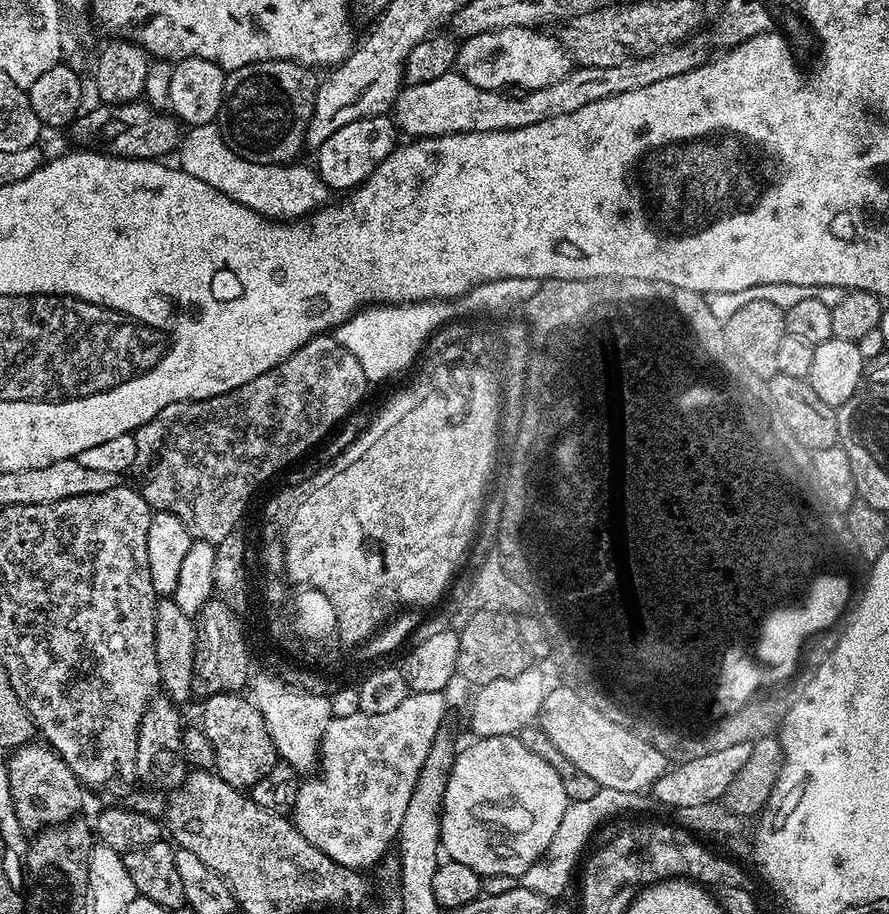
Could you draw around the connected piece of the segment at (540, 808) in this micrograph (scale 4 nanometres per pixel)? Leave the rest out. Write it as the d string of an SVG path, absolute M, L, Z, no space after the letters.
M517 735L514 736L485 736L483 738L473 739L473 744L465 752L461 751L452 763L452 772L448 776L445 786L444 805L440 812L440 840L439 847L445 852L448 860L462 863L470 866L471 870L477 872L481 878L489 876L498 876L501 878L518 878L530 870L538 861L544 859L544 853L551 848L554 842L554 834L558 834L558 826L562 822L562 814L566 814L570 803L566 792L563 790L562 778L559 777L558 770L544 761L537 753L531 753L519 740Z

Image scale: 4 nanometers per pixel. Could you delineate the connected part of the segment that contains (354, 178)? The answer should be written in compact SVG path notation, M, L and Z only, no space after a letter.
M387 115L356 119L342 126L342 130L334 130L334 134L330 134L330 138L326 138L326 142L322 142L315 153L319 179L332 190L352 190L363 185L363 180L367 176L369 179L376 167L397 147L396 134L398 128Z

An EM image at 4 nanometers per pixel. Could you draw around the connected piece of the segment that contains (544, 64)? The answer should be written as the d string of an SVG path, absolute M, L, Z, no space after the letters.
M531 27L499 28L480 32L459 45L455 67L477 88L508 90L513 84L518 90L550 87L568 76L574 60L559 39L531 32Z

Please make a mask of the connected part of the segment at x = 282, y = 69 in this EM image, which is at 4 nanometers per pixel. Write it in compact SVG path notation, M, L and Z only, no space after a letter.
M267 60L262 64L242 66L224 77L224 107L218 124L226 130L228 145L248 157L250 162L288 166L300 151L305 151L308 124L312 120L314 92L304 81L305 69L289 60Z

